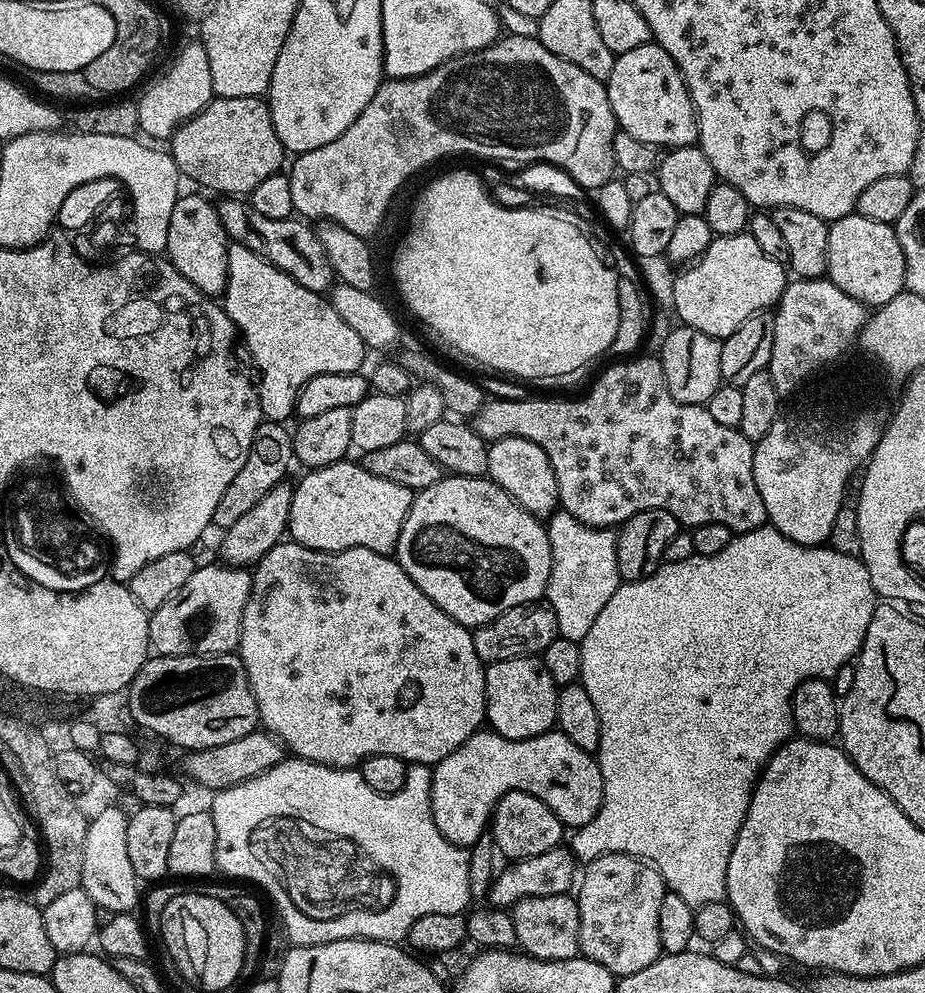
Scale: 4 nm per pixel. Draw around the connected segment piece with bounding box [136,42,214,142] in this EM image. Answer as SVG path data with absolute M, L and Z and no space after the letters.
M193 42L193 44L186 45L185 48L173 58L172 65L170 65L169 68L166 69L165 72L162 73L161 76L158 77L157 80L154 81L153 84L141 94L141 96L138 96L136 105L138 106L138 122L140 123L140 132L143 133L144 136L145 134L148 135L149 138L147 137L147 139L152 142L158 142L154 140L164 140L164 142L171 141L175 132L190 118L194 118L196 115L198 115L198 113L205 108L212 99L214 99L214 93L212 91L212 83L210 82L210 58L206 58L206 50L204 49L203 44Z

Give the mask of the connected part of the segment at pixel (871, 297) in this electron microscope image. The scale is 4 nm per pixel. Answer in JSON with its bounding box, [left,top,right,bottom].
[826,214,906,306]

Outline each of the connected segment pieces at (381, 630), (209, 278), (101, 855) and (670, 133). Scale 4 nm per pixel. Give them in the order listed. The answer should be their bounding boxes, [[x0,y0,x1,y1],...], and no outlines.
[[238,542,486,769],[166,194,229,298],[80,808,142,913],[606,42,699,150]]

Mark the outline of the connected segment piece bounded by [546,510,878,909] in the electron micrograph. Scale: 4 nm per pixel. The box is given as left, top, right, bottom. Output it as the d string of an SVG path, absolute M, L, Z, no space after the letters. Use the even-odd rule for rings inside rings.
M557 510L547 517L546 527L552 551L546 603L552 607L558 618L559 636L579 642L582 670L578 682L590 694L601 724L598 763L604 779L602 806L596 817L575 829L573 836L576 837L570 841L570 847L580 862L596 860L611 852L647 860L660 871L667 891L678 894L678 898L690 902L695 909L706 902L723 900L728 894L726 866L730 866L732 847L746 818L752 790L760 779L760 773L768 765L768 759L779 750L781 744L793 739L792 696L803 680L831 681L832 668L843 673L847 664L849 667L860 654L860 647L866 638L866 626L870 626L870 618L874 618L878 603L870 574L859 556L847 556L827 546L796 544L773 526L765 526L733 535L730 546L726 546L722 554L694 555L673 564L665 562L650 576L622 583L618 570L617 533L613 529L591 528L563 510ZM668 620L672 620L672 632L696 632L696 640L692 640L692 644L696 644L696 704L692 704L692 696L684 696L684 688L680 688L680 684L684 684L684 668L688 668L688 660L684 660L684 652L688 652L688 648L684 648L684 636L668 636Z

